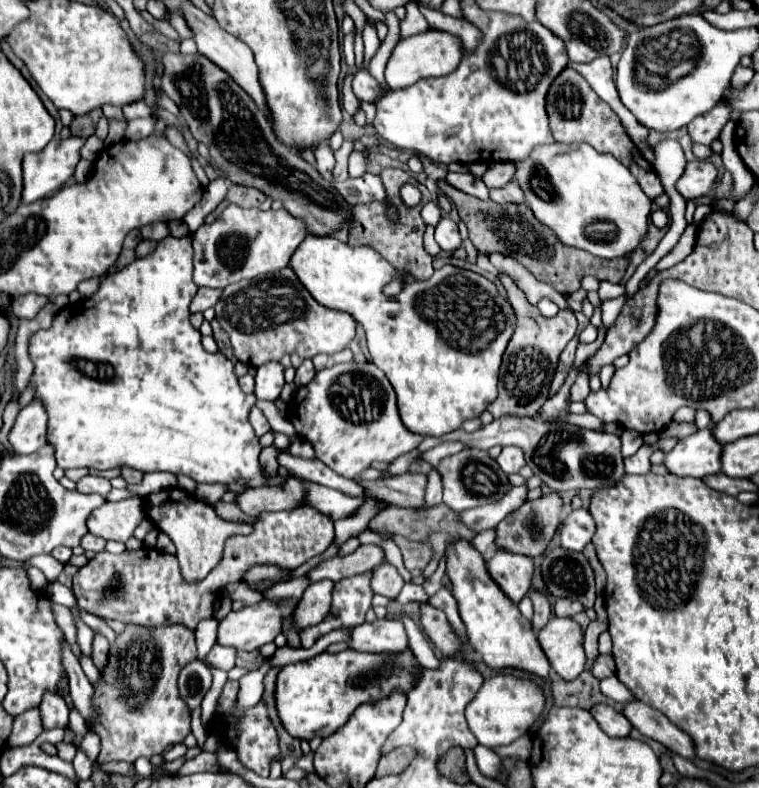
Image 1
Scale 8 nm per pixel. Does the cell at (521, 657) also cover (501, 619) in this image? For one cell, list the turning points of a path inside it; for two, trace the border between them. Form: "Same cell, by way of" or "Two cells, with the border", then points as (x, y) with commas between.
Same cell, by way of (513, 635)

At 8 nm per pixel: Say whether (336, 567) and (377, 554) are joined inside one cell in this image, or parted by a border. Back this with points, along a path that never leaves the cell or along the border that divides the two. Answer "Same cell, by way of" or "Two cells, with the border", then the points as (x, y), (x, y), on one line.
Same cell, by way of (357, 559)

